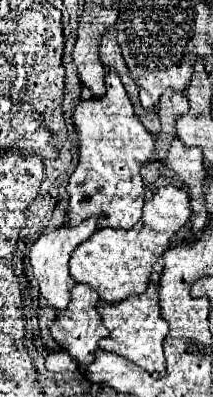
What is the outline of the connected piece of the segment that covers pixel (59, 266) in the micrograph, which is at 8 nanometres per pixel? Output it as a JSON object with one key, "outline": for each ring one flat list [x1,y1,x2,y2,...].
{"outline":[[93,217,81,221,77,227,59,227,59,229,53,229,45,235,41,235,35,245,31,247,31,253,29,253,29,261,31,261,31,267,33,267,33,275,39,283,39,289,41,289,41,295,45,297,45,301,55,307,57,311,65,311,67,303,69,303,69,289,75,285,73,277,69,275,69,257,73,253,73,249,77,245,81,245,87,237,93,235,93,231,97,229,97,221]]}

